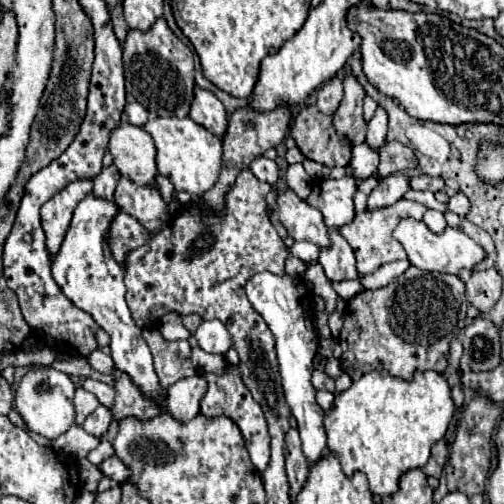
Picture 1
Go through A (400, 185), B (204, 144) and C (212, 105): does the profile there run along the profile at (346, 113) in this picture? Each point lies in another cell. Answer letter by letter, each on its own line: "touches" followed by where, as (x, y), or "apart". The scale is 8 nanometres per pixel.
A: apart
B: apart
C: apart

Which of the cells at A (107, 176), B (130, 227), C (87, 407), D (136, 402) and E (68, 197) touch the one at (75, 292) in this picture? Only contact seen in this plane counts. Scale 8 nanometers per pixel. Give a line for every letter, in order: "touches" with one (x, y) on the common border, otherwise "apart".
A: touches (101, 197)
B: touches (112, 255)
C: apart
D: touches (139, 388)
E: touches (70, 222)

